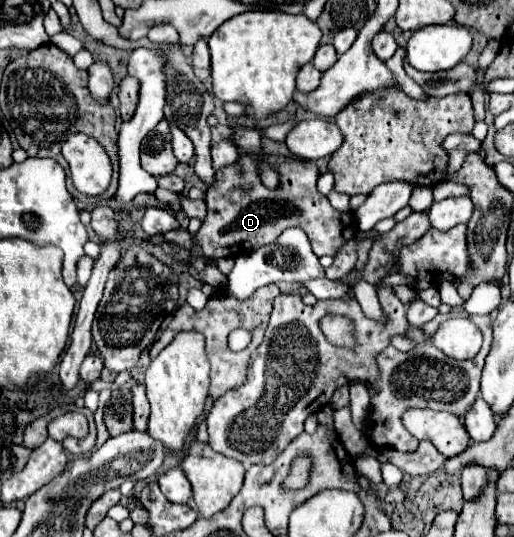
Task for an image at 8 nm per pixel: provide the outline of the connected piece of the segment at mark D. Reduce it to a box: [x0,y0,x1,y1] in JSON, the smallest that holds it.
[163,155,347,259]

